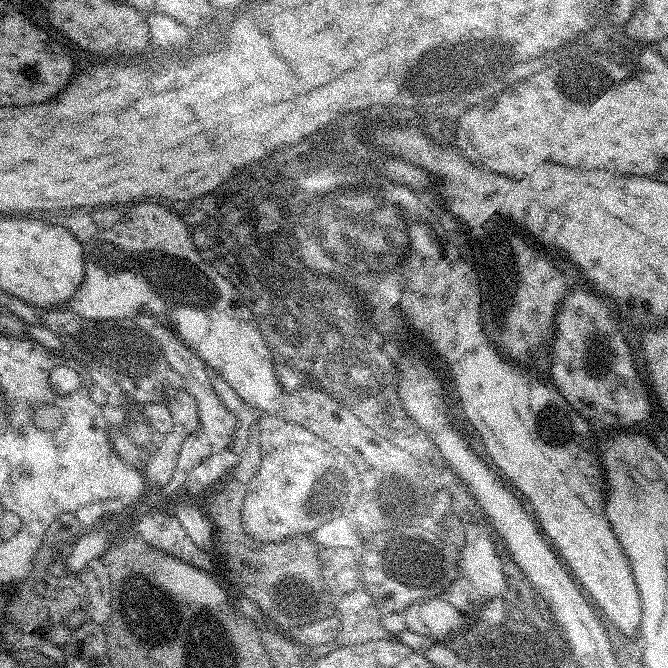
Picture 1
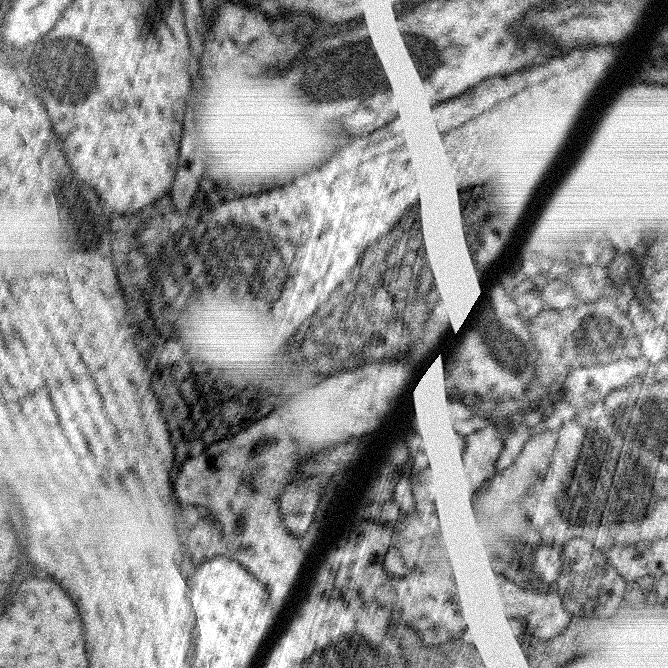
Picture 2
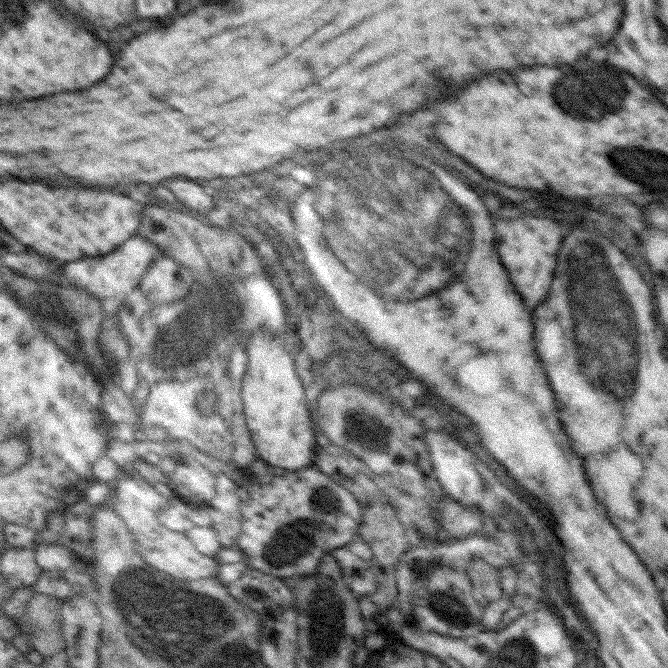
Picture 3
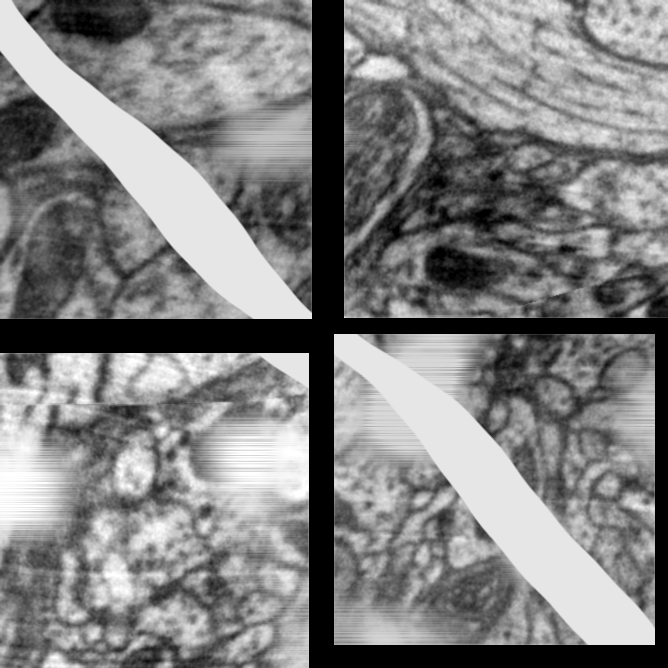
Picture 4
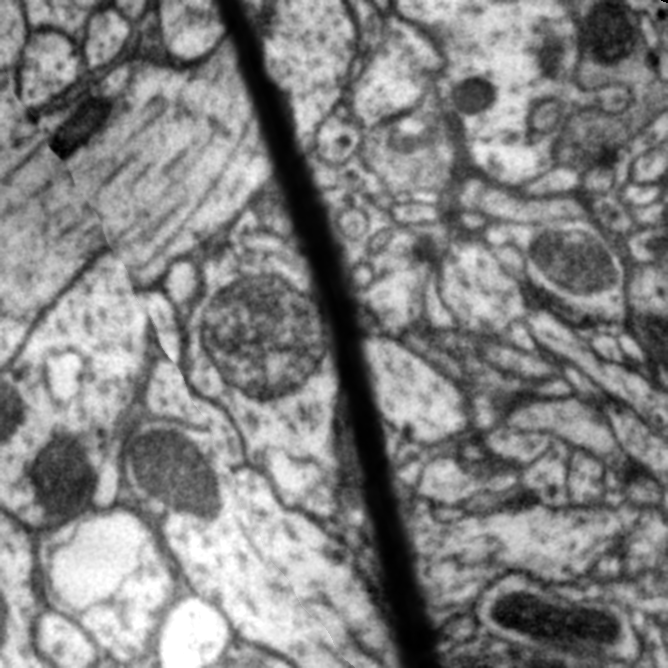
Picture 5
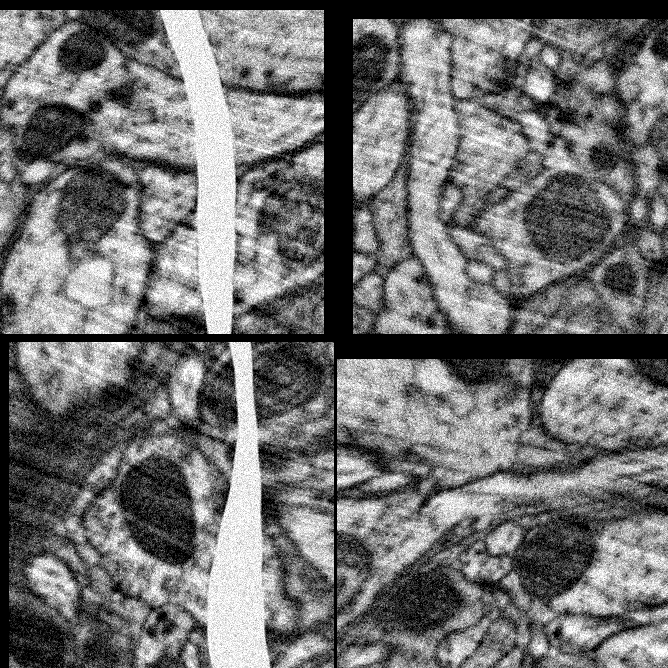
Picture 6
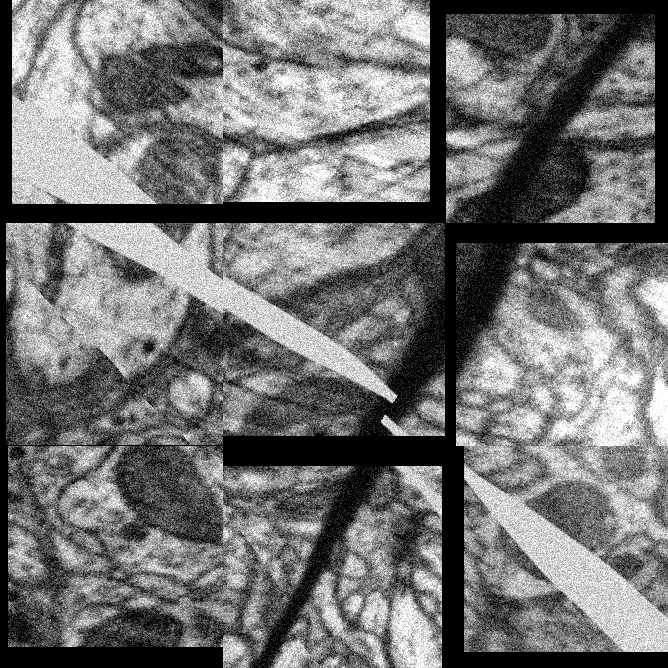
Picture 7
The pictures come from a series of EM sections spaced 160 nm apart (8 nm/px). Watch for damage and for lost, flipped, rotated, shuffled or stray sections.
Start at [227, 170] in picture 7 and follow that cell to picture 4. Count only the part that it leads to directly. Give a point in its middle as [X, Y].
[136, 218]

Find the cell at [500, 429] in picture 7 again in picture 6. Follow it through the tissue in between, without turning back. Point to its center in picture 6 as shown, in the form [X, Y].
[540, 82]

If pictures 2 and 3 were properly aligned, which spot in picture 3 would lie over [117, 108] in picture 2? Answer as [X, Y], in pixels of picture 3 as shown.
[563, 136]

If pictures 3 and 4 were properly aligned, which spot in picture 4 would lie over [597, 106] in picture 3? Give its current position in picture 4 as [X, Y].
[86, 32]

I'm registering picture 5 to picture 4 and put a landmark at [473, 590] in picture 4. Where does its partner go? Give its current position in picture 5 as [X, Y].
[642, 315]

